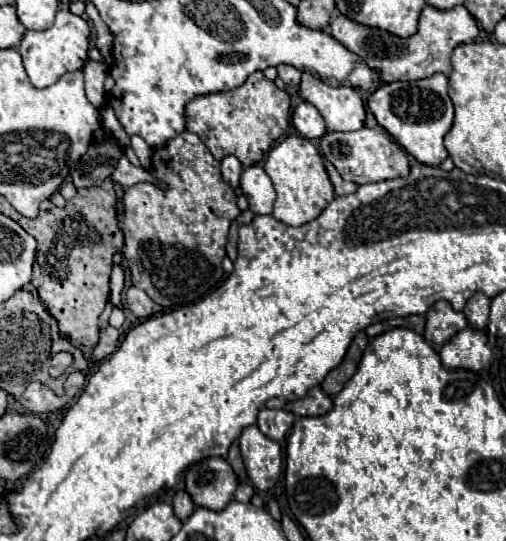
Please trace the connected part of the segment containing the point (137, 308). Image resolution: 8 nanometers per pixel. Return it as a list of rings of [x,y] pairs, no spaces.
[[[131,286],[131,288],[127,290],[125,300],[127,300],[129,310],[131,310],[137,318],[149,318],[149,316],[161,312],[161,306],[157,306],[157,304],[145,294],[145,290],[135,288],[135,286]]]

